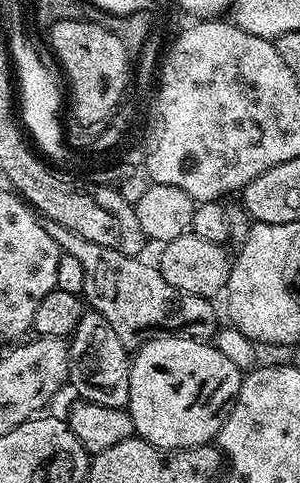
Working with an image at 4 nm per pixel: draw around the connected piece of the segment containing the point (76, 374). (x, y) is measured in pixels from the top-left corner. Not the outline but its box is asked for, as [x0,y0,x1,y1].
[67,310,131,408]

